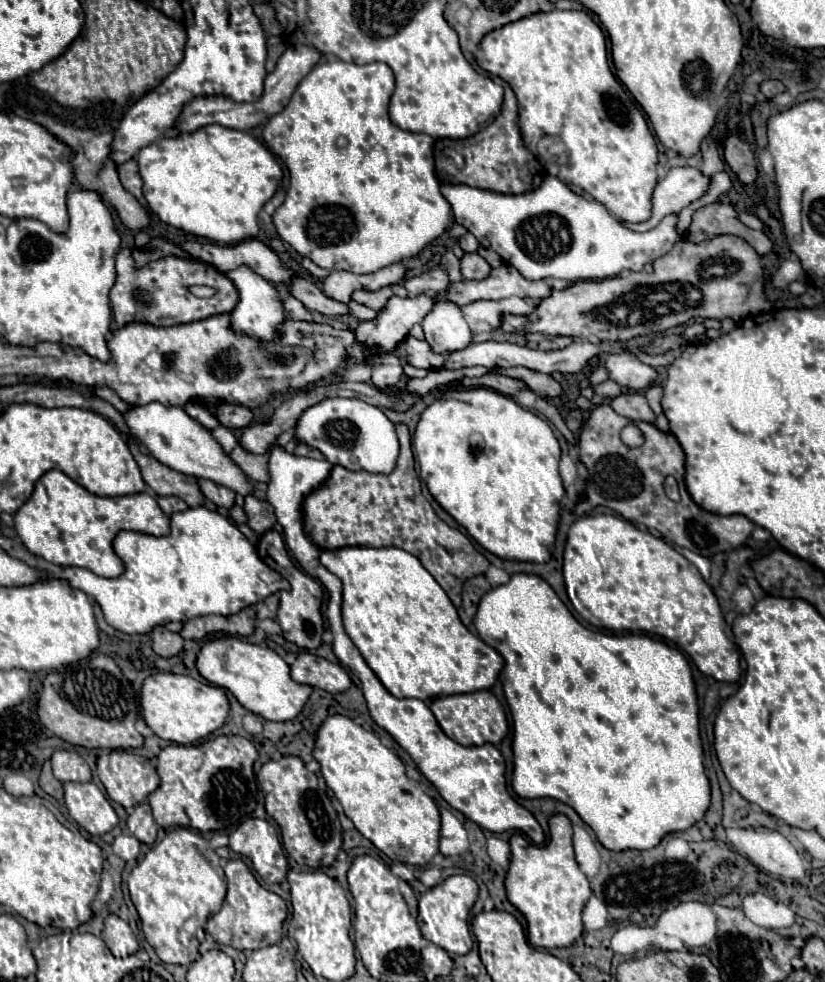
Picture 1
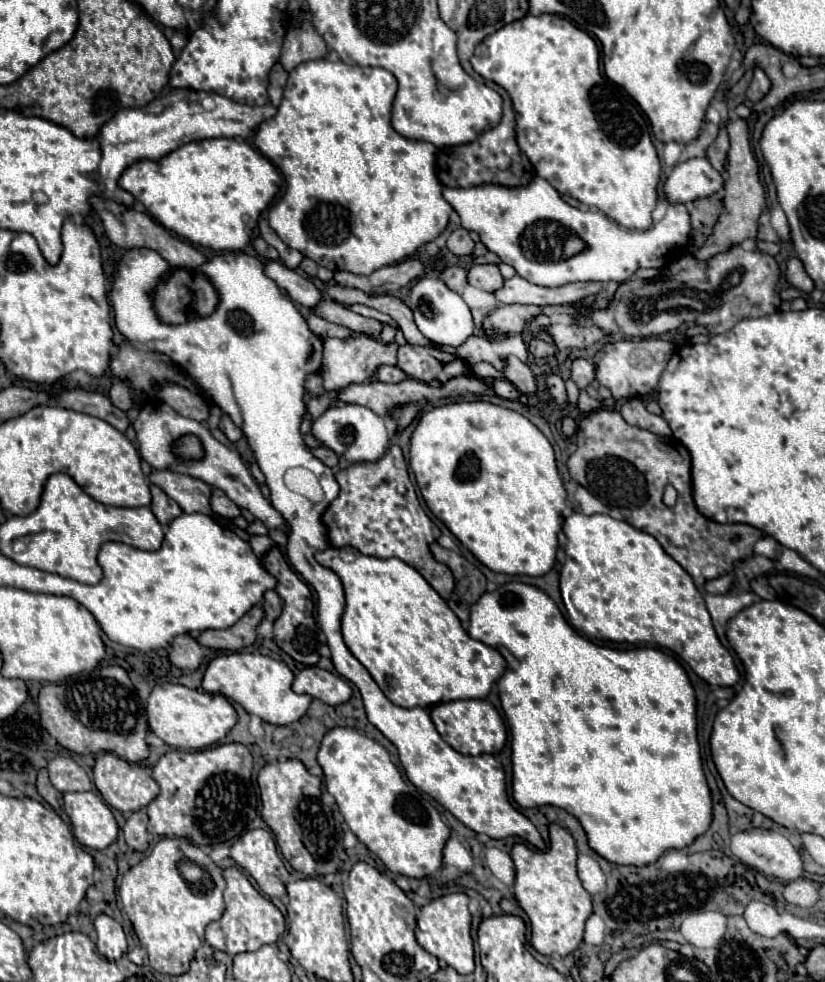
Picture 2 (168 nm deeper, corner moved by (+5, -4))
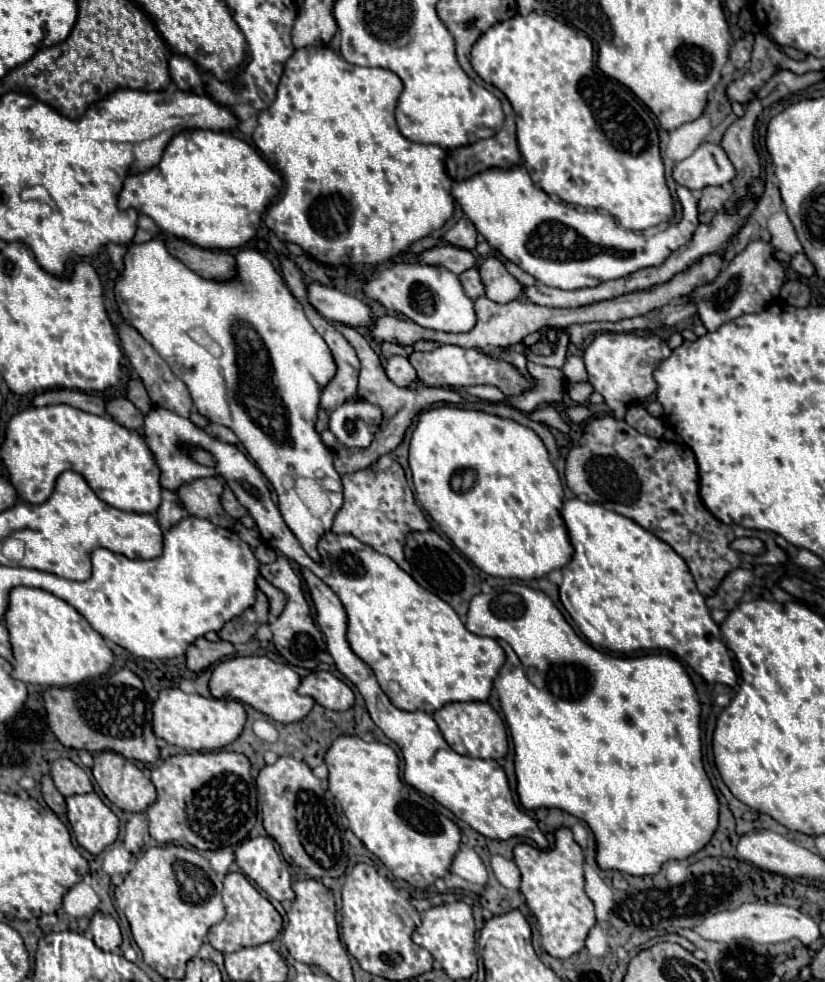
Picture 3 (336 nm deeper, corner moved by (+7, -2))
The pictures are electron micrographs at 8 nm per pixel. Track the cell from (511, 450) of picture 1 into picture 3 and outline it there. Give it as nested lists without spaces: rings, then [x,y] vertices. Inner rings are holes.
[[[442,405],[418,417],[408,461],[418,505],[484,573],[540,579],[572,557],[560,517],[564,503],[560,475],[530,427],[484,411]]]

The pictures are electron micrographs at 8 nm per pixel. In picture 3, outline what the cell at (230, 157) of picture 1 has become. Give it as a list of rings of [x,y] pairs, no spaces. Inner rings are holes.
[[[202,129],[182,131],[168,143],[162,161],[156,167],[152,167],[146,175],[130,175],[124,181],[124,187],[118,195],[118,207],[122,211],[134,207],[138,213],[152,217],[162,231],[186,239],[192,245],[204,249],[236,249],[246,245],[256,235],[266,205],[278,193],[278,181],[282,179],[246,141],[230,133],[214,133]]]

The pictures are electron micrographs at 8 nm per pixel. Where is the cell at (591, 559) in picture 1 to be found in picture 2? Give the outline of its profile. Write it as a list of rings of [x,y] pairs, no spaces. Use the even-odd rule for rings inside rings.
[[[574,511],[564,519],[562,531],[566,535],[566,559],[559,573],[559,588],[568,620],[577,631],[595,641],[666,647],[686,661],[706,683],[720,687],[732,687],[738,683],[738,669],[730,651],[720,643],[714,631],[702,593],[696,589],[692,577],[662,549],[662,545],[658,545],[650,533],[634,529],[630,523],[606,513],[584,515],[580,511]]]

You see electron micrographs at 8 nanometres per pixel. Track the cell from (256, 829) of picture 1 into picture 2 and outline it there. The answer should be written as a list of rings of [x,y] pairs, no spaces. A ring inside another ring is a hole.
[[[266,829],[246,831],[232,845],[232,859],[242,867],[268,897],[282,897],[290,873],[286,871],[272,835]]]

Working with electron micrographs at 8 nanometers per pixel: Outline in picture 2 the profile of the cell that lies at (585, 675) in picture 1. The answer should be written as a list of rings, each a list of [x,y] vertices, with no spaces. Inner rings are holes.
[[[514,581],[498,587],[492,593],[484,593],[470,607],[468,633],[472,639],[498,649],[508,663],[504,675],[498,679],[497,688],[500,706],[512,733],[512,765],[514,765],[512,797],[519,807],[551,805],[566,809],[570,815],[574,815],[582,823],[592,851],[614,865],[636,865],[636,867],[652,865],[666,849],[684,849],[696,837],[706,833],[706,829],[712,823],[712,797],[710,797],[708,783],[702,771],[702,761],[700,761],[700,745],[698,745],[698,731],[696,731],[696,697],[694,697],[694,689],[690,685],[686,671],[682,669],[682,665],[678,665],[674,657],[652,647],[620,651],[620,649],[606,649],[606,647],[594,645],[586,637],[578,635],[566,623],[556,603],[544,591],[526,583],[514,583]]]

